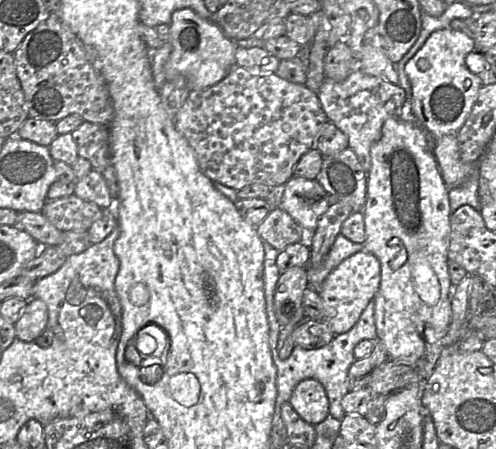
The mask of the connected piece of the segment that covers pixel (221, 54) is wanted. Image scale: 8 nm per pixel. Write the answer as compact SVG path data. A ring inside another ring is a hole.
M183 8L173 12L169 28L171 53L165 65L166 80L183 76L187 79L189 91L202 90L219 83L236 66L237 41L229 39L214 21L205 20L193 10Z

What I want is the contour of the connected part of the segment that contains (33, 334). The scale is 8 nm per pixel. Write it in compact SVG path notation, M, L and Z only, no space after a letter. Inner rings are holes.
M39 298L27 300L22 315L14 323L16 337L23 342L33 342L46 328L48 323L48 309Z

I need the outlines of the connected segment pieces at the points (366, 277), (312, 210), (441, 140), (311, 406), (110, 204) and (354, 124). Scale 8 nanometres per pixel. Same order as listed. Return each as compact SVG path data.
M366 250L349 256L327 276L318 293L324 303L324 321L335 335L349 331L356 324L368 303L374 299L380 281L380 262Z
M292 176L278 191L279 207L306 233L315 230L318 219L330 206L328 194L316 180Z
M457 134L434 138L432 152L448 188L462 185L477 166L461 160Z
M304 379L294 388L289 403L306 422L316 425L329 414L329 401L323 385L316 379Z
M91 169L82 179L76 180L74 195L95 203L101 209L114 209L115 199L110 195L107 181L95 169Z
M357 69L340 82L325 78L316 95L327 120L346 135L348 147L355 153L367 176L371 166L370 149L381 137L384 122L399 117L406 100L404 89Z

